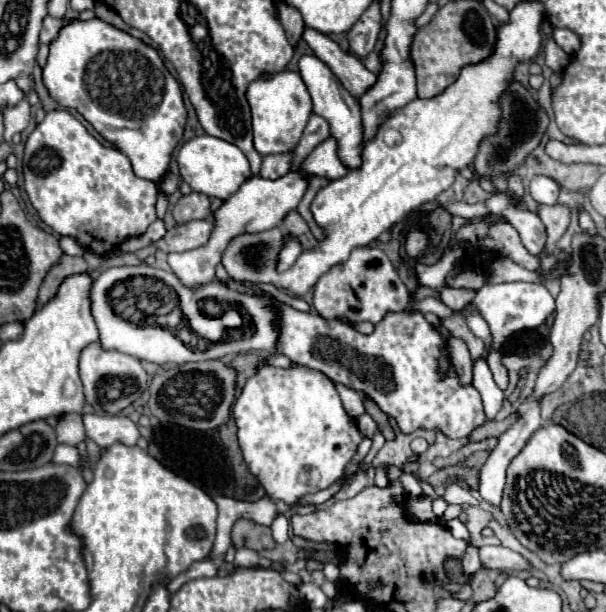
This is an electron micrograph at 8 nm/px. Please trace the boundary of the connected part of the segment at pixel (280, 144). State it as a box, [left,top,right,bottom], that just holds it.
[246,69,312,155]

